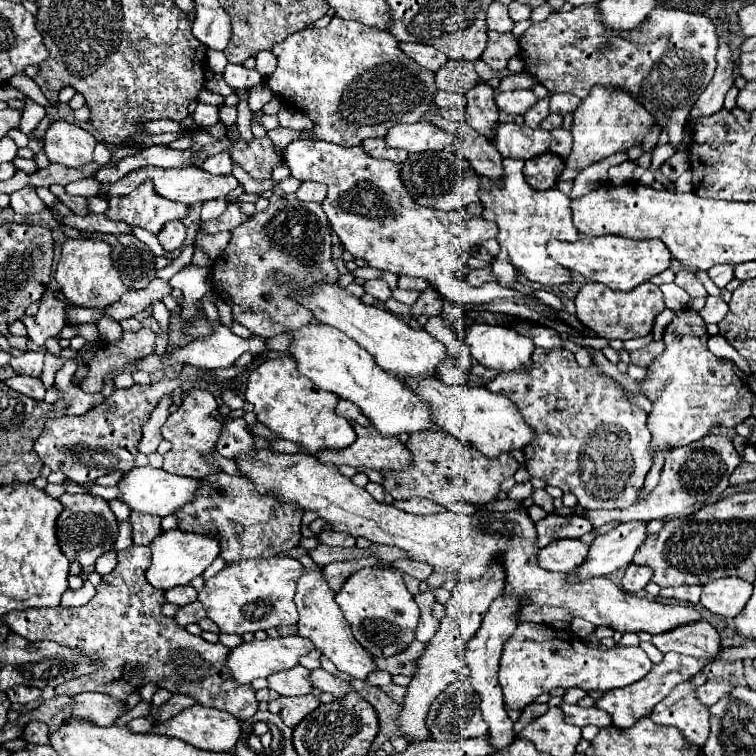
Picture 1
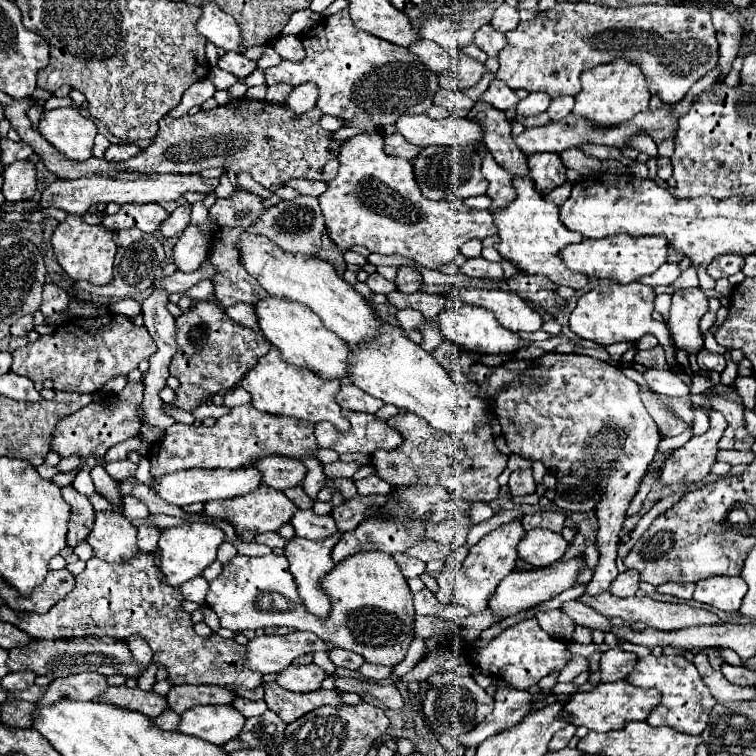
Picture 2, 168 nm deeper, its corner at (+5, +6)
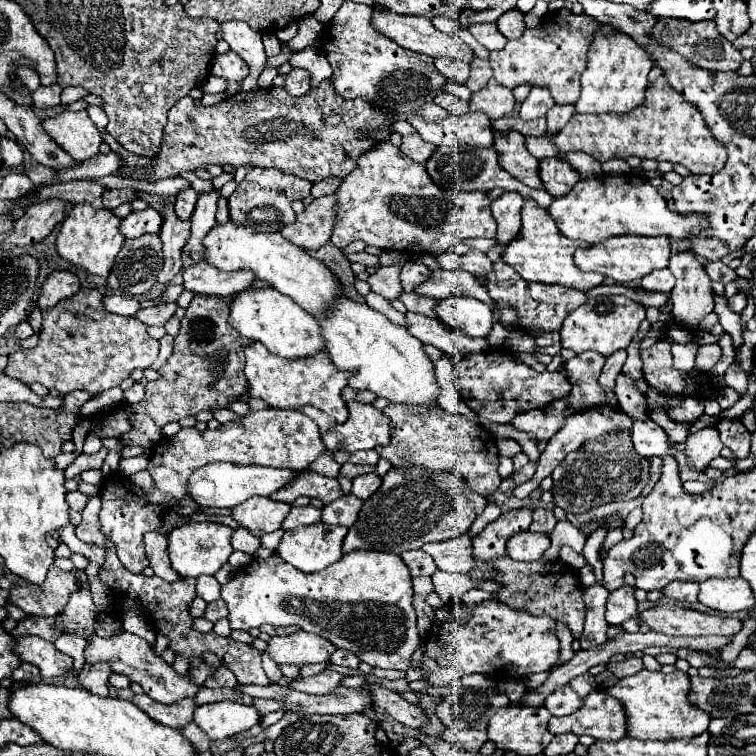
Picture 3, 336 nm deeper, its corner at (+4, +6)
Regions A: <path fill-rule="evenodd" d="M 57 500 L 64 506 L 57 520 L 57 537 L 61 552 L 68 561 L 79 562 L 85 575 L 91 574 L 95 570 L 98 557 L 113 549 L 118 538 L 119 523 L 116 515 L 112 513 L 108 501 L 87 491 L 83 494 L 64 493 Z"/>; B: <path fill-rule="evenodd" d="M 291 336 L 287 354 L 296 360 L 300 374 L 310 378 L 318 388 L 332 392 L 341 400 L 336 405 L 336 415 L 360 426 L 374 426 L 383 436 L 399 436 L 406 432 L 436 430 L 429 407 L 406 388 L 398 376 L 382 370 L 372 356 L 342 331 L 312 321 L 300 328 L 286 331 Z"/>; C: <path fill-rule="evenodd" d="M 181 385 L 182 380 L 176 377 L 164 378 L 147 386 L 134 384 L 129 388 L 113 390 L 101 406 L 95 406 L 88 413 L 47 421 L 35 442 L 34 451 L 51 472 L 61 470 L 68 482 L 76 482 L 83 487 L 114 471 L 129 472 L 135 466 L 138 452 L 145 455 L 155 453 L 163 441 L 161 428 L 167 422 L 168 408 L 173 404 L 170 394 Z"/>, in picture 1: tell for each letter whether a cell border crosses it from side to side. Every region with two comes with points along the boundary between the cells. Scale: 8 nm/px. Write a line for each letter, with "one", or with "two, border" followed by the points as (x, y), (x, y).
A: one
B: two, border (341, 399), (351, 401), (371, 424)
C: two, border (170, 393), (165, 393), (155, 403), (143, 422), (138, 442), (139, 451)

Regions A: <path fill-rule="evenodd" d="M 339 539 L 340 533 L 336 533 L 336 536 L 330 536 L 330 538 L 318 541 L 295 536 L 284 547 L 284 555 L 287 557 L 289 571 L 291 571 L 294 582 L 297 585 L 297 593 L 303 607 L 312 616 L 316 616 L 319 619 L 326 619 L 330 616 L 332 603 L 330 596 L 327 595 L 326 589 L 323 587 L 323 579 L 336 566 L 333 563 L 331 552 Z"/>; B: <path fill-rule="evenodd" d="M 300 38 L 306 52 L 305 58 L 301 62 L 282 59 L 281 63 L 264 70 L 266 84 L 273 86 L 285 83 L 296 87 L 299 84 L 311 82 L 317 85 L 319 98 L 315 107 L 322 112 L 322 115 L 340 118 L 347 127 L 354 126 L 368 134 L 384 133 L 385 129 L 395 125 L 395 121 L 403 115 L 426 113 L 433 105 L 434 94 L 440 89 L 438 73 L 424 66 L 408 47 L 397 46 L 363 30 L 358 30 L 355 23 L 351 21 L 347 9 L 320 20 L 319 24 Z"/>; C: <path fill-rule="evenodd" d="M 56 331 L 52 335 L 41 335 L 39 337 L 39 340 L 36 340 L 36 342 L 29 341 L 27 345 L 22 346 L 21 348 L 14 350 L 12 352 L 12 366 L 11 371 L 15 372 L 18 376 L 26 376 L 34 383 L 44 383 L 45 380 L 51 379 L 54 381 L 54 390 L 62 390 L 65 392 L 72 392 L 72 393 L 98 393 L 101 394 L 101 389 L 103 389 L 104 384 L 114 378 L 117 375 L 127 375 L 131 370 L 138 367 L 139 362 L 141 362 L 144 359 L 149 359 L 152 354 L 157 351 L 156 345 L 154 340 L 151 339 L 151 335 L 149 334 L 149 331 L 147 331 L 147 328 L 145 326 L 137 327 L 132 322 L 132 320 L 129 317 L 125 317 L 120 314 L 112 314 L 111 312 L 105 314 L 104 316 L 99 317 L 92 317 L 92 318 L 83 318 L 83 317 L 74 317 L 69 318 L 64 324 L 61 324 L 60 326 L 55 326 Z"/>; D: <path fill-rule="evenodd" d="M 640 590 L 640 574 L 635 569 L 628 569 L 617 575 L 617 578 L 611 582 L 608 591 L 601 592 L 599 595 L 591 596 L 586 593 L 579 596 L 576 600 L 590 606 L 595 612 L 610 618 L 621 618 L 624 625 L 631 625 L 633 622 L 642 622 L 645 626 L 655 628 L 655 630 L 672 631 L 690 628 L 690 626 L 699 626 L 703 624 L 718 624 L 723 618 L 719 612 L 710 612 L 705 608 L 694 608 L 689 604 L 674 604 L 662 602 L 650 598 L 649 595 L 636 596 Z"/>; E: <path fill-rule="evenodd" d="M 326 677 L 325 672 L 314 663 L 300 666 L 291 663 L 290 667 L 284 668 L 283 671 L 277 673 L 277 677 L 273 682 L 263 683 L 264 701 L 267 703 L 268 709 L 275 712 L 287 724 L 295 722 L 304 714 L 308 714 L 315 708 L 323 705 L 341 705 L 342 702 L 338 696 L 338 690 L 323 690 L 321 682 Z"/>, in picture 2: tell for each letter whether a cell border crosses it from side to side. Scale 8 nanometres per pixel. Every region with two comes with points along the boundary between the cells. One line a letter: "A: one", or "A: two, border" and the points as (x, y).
A: one
B: one
C: one
D: two, border (607, 591), (612, 595), (620, 597), (635, 595)
E: two, border (274, 681), (281, 687), (295, 692), (320, 689)

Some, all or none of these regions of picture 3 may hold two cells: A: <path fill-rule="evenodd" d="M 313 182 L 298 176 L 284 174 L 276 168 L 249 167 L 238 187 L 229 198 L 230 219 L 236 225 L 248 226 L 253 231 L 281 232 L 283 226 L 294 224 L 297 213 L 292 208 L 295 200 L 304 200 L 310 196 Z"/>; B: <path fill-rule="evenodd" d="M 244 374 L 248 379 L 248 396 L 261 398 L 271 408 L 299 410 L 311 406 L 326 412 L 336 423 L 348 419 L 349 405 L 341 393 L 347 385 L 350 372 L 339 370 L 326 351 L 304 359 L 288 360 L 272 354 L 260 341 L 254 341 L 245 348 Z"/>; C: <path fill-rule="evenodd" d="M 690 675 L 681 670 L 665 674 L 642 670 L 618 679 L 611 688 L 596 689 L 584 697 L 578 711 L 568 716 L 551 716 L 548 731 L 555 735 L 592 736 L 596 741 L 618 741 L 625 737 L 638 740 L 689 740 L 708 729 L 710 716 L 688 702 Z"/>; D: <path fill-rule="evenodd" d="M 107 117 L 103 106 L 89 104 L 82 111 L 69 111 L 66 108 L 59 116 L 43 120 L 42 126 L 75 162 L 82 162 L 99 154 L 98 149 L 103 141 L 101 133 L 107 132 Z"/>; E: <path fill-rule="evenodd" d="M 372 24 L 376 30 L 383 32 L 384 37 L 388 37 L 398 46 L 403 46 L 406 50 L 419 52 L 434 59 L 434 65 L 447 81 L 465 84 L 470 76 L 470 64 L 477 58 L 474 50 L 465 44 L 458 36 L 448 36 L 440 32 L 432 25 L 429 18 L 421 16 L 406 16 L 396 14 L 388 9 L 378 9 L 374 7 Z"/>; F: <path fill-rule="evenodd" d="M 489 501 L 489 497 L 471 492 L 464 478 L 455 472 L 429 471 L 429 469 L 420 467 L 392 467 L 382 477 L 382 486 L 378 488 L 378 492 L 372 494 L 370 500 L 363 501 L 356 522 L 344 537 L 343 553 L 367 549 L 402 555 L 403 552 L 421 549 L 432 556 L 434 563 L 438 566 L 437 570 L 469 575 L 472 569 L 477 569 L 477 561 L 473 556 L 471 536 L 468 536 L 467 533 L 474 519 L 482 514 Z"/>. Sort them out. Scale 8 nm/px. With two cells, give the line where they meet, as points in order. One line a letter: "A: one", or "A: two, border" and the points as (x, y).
A: one
B: one
C: two, border (604, 690), (612, 698), (617, 699), (623, 707), (627, 736)
D: two, border (86, 110), (87, 115), (100, 133)
E: two, border (435, 59), (440, 56), (452, 57), (464, 61), (468, 65)
F: two, border (466, 534), (455, 535), (441, 541), (429, 542), (421, 549)

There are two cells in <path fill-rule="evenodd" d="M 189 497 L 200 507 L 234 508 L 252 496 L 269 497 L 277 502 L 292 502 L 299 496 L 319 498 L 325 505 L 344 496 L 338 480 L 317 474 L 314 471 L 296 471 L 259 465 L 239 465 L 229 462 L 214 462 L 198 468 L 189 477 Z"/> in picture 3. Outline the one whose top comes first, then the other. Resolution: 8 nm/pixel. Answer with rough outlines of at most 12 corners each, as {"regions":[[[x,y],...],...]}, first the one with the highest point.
{"regions":[[[214,462],[189,477],[200,507],[270,497],[299,471]],[[301,471],[269,498],[292,502],[299,496],[325,505],[344,496],[338,480]]]}

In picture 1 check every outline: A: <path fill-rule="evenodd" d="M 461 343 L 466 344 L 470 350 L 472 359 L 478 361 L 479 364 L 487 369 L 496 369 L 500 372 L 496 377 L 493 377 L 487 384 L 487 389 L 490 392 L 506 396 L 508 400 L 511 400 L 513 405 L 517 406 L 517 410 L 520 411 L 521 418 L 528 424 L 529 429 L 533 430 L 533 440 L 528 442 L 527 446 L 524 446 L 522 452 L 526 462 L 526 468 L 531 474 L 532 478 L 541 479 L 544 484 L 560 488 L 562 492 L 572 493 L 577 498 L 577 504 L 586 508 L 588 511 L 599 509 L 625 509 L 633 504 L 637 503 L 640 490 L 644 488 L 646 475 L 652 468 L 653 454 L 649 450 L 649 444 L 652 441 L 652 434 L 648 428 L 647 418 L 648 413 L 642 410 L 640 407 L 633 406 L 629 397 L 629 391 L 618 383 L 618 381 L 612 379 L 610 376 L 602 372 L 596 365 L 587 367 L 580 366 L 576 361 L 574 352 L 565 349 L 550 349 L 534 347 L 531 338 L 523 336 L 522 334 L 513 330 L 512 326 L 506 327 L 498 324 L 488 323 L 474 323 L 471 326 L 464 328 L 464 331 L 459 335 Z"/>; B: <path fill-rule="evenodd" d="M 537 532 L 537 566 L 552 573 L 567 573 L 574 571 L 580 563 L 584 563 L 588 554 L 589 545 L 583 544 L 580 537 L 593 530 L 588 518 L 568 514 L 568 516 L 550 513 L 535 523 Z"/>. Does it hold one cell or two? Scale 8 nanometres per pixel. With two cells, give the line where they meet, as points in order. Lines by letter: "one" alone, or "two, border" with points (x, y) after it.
A: two, border (535, 347), (530, 354), (530, 359), (522, 368), (502, 371), (500, 373)
B: two, border (579, 539), (560, 538), (539, 547)

